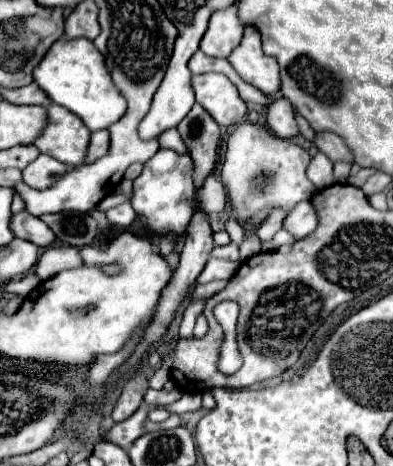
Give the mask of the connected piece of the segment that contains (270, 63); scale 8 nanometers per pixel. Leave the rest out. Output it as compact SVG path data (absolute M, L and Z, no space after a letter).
M245 26L241 44L229 54L231 66L237 74L259 88L263 94L273 94L279 90L279 64L275 58L265 56L261 50L261 34L253 26Z

